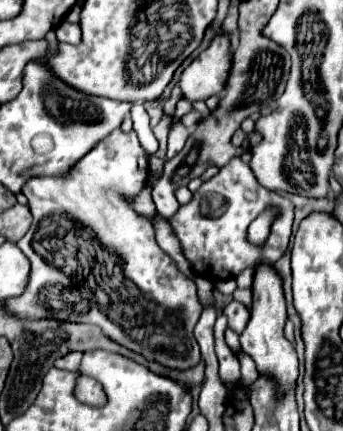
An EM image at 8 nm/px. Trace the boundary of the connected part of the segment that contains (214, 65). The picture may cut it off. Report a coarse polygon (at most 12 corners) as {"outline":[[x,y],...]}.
{"outline":[[216,36],[180,78],[184,96],[220,95],[230,70],[230,42]]}

